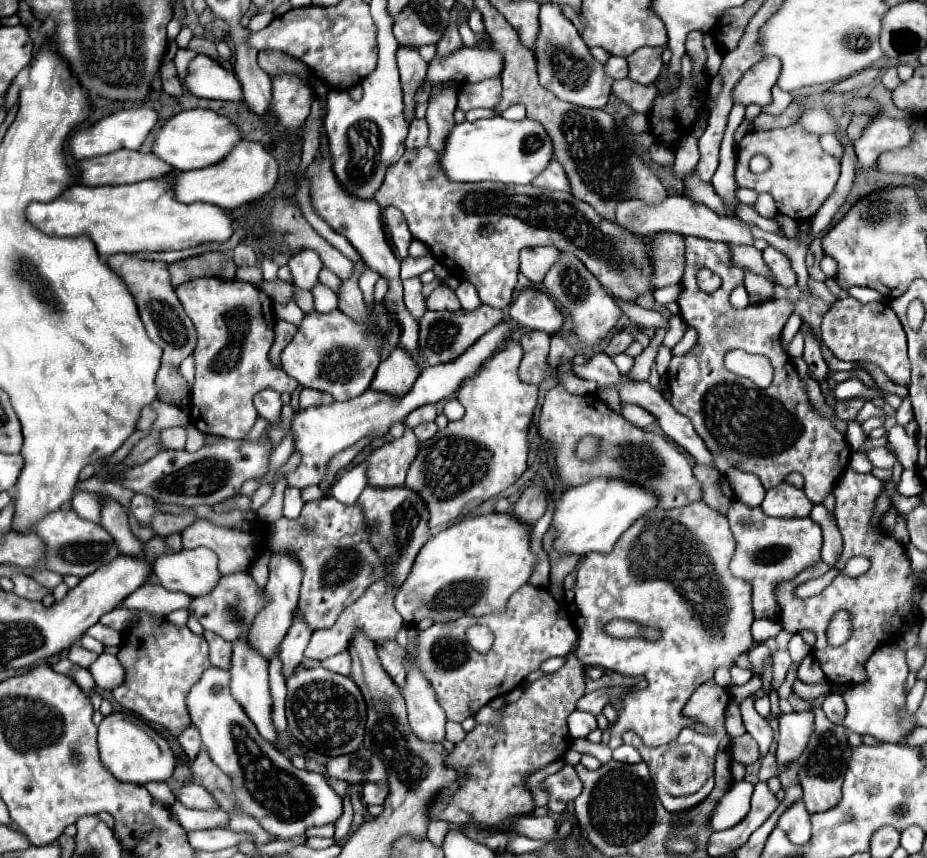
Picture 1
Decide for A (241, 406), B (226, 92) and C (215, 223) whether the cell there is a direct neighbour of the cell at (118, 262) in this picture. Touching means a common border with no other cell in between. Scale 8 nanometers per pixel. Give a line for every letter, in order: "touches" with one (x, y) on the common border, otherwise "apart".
A: touches (189, 318)
B: apart
C: touches (119, 252)

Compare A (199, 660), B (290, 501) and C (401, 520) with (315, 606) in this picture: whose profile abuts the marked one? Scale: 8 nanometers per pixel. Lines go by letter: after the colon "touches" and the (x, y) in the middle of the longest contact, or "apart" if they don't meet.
A: apart
B: touches (294, 518)
C: touches (371, 541)

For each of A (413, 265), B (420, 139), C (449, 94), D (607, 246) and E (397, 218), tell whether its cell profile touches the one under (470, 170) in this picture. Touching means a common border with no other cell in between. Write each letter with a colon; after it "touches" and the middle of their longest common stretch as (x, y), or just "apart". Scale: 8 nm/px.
A: apart
B: apart
C: touches (446, 138)
D: touches (475, 181)
E: apart

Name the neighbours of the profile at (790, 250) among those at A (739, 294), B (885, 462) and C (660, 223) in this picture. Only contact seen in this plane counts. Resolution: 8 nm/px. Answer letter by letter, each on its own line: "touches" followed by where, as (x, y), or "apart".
A: apart
B: apart
C: touches (751, 232)

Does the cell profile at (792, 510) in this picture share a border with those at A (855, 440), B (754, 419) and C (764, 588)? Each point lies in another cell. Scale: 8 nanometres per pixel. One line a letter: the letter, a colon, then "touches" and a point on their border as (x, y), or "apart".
A: apart
B: touches (807, 496)
C: touches (780, 517)

